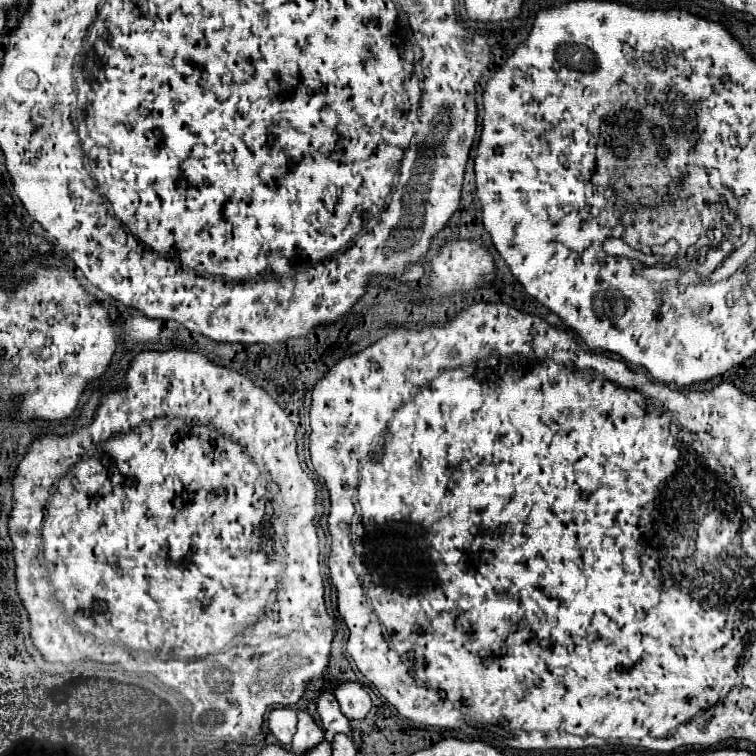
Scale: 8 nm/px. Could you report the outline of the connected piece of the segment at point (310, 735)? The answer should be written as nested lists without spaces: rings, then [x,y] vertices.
[[[307,708],[305,710],[299,710],[297,718],[299,718],[299,724],[297,724],[297,732],[293,736],[291,748],[293,748],[293,752],[303,754],[305,750],[313,748],[315,744],[319,744],[325,738],[325,730],[315,724],[315,720],[309,714]]]

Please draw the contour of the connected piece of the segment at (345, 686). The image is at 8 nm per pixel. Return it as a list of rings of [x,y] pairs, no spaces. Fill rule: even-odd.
[[[337,682],[333,694],[341,706],[341,712],[349,720],[363,720],[371,710],[371,698],[359,682]]]

